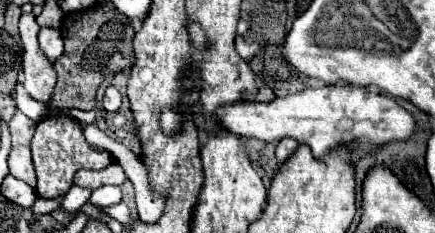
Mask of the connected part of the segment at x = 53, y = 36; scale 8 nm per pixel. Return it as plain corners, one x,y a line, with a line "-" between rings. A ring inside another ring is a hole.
42,28
40,34
38,34
38,42
40,42
40,48
42,48
42,52
46,54
46,58
50,62
56,62
62,56
62,52
64,52
60,30

